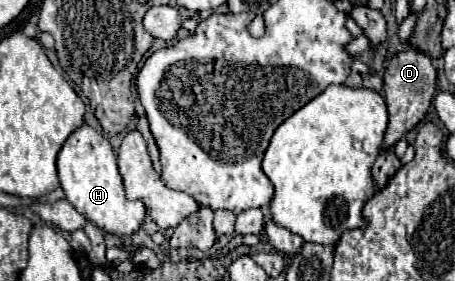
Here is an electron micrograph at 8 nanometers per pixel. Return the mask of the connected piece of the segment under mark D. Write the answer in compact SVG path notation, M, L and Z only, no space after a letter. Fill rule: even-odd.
M415 48L395 54L383 74L383 96L389 108L389 126L385 132L385 148L391 148L407 130L413 130L417 122L427 114L437 88L437 70L431 58Z

